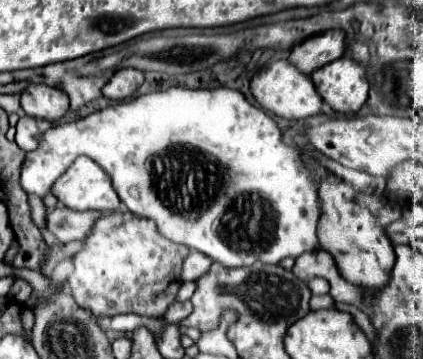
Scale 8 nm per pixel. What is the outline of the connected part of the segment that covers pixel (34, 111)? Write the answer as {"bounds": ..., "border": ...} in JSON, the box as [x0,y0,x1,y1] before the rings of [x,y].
{"bounds":[22,85,70,123],"border":[[[30,85],[22,93],[22,109],[30,117],[38,117],[38,119],[56,123],[58,119],[66,115],[68,107],[70,107],[68,95],[48,85]]]}

